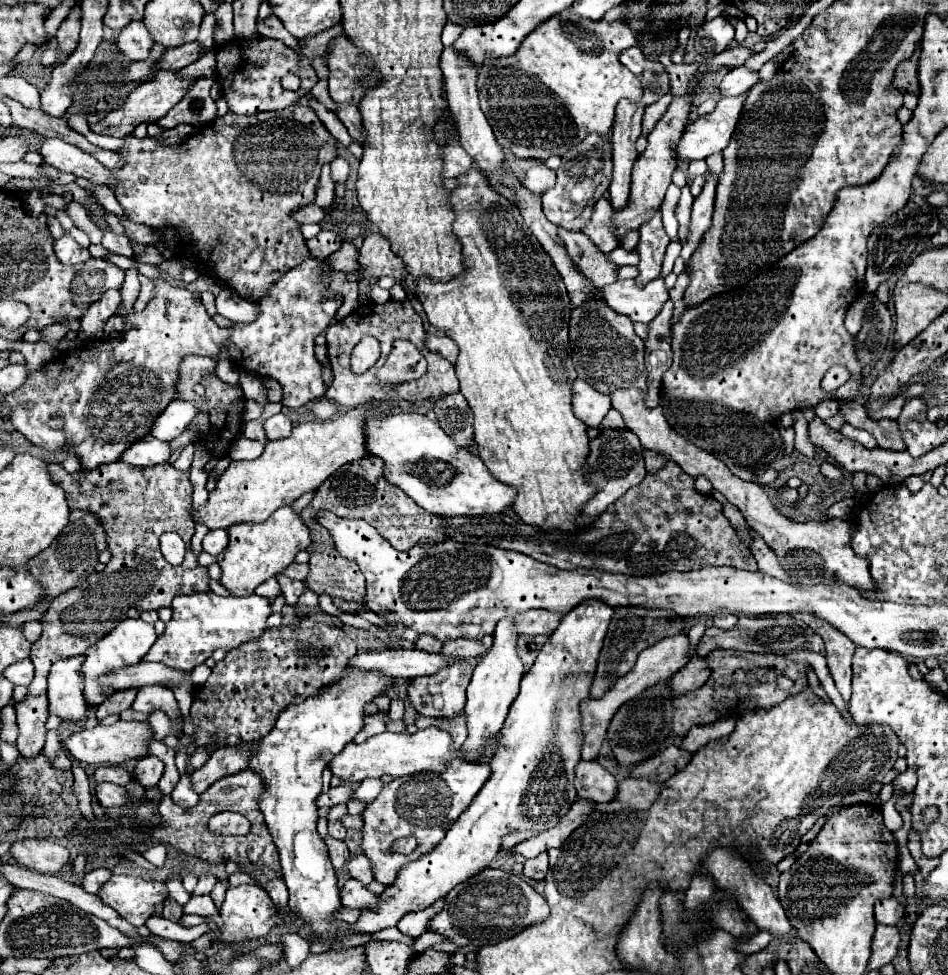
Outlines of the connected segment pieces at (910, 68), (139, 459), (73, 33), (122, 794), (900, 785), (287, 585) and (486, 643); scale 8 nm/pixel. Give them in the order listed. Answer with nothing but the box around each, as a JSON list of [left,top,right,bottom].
[[894,48,920,94],[120,436,170,466],[56,4,82,60],[96,782,128,806],[894,769,917,798],[276,576,304,604],[442,636,492,658]]

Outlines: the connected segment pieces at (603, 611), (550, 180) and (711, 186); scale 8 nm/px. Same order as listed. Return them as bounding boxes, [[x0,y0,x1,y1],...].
[[350,600,614,934],[522,164,556,194],[682,170,718,262]]

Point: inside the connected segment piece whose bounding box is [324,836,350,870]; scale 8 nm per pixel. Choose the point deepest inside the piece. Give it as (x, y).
(338, 850)

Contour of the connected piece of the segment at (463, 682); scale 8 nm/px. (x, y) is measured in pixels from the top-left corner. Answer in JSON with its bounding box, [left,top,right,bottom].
[408,660,476,718]

